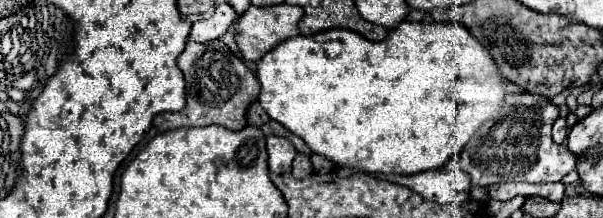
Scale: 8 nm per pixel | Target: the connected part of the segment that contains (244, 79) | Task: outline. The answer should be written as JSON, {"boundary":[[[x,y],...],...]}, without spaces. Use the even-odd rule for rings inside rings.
{"boundary":[[[188,41],[186,49],[178,57],[178,67],[182,69],[186,81],[186,105],[176,113],[156,115],[154,125],[158,131],[204,125],[222,125],[226,129],[240,131],[246,125],[246,109],[258,99],[260,83],[254,73],[244,65],[244,61],[238,59],[222,41]]]}

